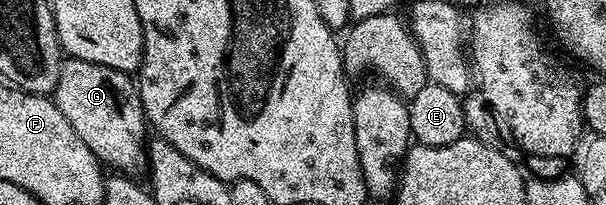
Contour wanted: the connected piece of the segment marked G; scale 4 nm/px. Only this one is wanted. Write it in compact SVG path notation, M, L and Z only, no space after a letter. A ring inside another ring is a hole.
M69 57L61 64L61 76L51 98L59 109L59 113L63 113L63 117L67 117L67 121L71 121L71 129L75 129L75 133L79 133L83 145L87 145L87 149L91 149L91 153L97 158L98 163L106 168L113 167L109 169L123 175L141 177L149 170L147 139L141 136L144 131L147 131L147 123L143 118L138 88L135 86L134 80L132 83L129 79L132 78L126 72Z

